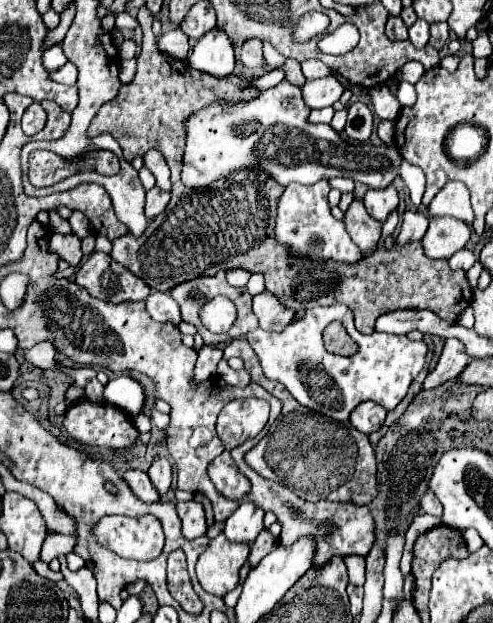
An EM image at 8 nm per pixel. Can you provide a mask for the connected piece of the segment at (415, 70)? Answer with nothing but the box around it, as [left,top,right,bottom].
[399,62,425,84]

